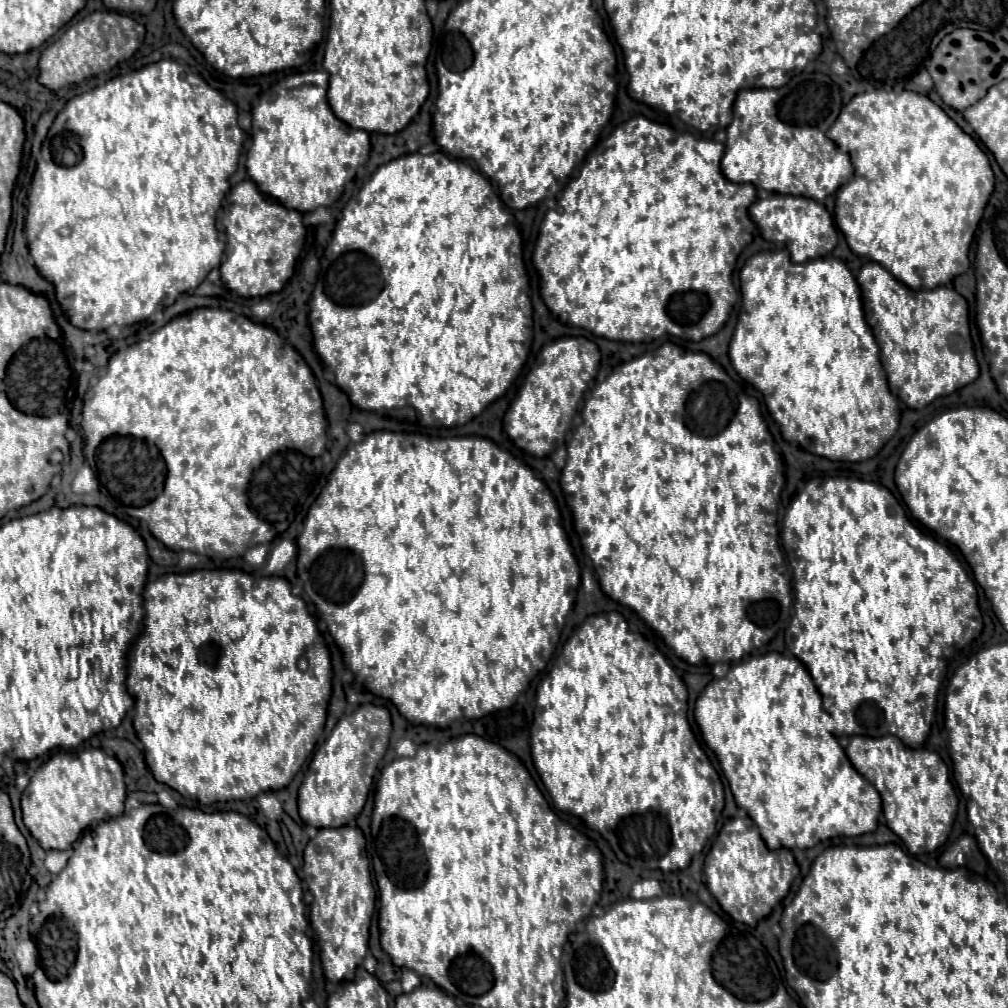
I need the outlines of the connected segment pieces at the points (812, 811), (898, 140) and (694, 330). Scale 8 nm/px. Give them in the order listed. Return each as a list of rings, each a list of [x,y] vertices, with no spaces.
[[[781,653],[751,657],[747,661],[733,665],[729,669],[727,677],[711,681],[703,689],[703,693],[699,695],[699,699],[695,703],[695,721],[699,725],[699,731],[701,731],[705,745],[715,753],[715,757],[717,757],[721,769],[723,769],[723,775],[729,781],[729,787],[731,787],[731,793],[735,797],[737,807],[745,809],[747,815],[755,821],[763,841],[767,843],[767,847],[771,851],[775,851],[775,849],[809,849],[809,847],[815,847],[819,841],[825,841],[825,839],[831,839],[831,837],[837,837],[837,835],[855,837],[855,835],[863,835],[863,833],[877,829],[877,819],[879,819],[879,813],[881,813],[881,795],[875,791],[875,787],[871,787],[871,783],[867,783],[853,769],[851,761],[847,759],[847,755],[841,749],[841,745],[837,743],[837,739],[827,731],[827,727],[825,727],[827,719],[829,719],[829,715],[821,707],[821,695],[819,695],[813,679],[811,679],[811,675],[807,673],[807,669],[795,657],[785,657]]]
[[[884,84],[871,93],[855,95],[842,108],[827,136],[840,150],[849,153],[855,167],[853,179],[835,193],[835,221],[855,255],[869,257],[915,291],[947,285],[969,269],[969,245],[993,193],[995,177],[987,155],[939,105],[927,95],[899,93]]]
[[[635,117],[623,123],[613,131],[609,139],[601,143],[595,151],[587,155],[583,161],[579,175],[571,179],[557,201],[557,207],[551,209],[539,229],[539,237],[533,251],[533,265],[541,277],[541,299],[547,309],[565,325],[581,327],[597,337],[605,337],[611,341],[629,341],[629,343],[649,343],[663,335],[673,335],[683,341],[701,341],[713,333],[717,333],[733,303],[737,301],[737,291],[731,283],[731,273],[741,249],[753,239],[755,225],[749,219],[749,205],[755,201],[753,185],[737,185],[723,177],[719,161],[723,157],[723,145],[711,139],[697,139],[691,133],[677,133],[665,125],[657,125],[645,117]]]

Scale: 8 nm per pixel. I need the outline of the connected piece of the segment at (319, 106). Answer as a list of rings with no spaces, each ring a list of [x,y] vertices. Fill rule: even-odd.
[[[307,71],[295,73],[274,84],[267,93],[261,95],[259,105],[253,109],[253,129],[251,129],[251,149],[247,151],[247,175],[255,181],[263,195],[269,195],[287,209],[299,213],[315,211],[317,207],[327,207],[343,193],[343,187],[353,180],[359,165],[367,161],[369,155],[369,133],[353,131],[347,123],[339,121],[327,103],[327,71]]]

